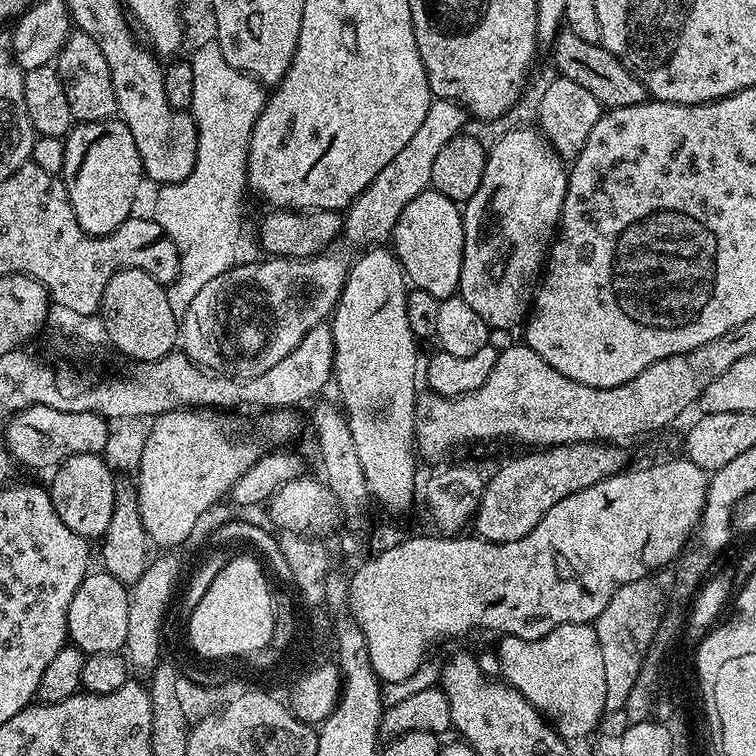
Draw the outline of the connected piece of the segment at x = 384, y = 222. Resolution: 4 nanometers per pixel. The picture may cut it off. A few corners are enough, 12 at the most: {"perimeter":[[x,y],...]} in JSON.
{"perimeter":[[463,104],[422,126],[343,213],[328,251],[240,262],[179,321],[184,355],[266,374],[340,301],[352,255],[429,191]]}

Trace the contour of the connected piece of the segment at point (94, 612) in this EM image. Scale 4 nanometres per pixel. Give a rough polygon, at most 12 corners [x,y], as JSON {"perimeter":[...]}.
{"perimeter":[[89,571],[70,602],[68,640],[120,652],[129,585]]}

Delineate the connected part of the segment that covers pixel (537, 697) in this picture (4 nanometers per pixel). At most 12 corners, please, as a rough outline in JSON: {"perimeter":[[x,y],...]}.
{"perimeter":[[595,625],[503,635],[501,677],[565,740],[605,714]]}

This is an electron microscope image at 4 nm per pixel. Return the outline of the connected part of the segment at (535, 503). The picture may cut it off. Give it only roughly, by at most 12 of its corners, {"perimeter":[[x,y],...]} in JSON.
{"perimeter":[[616,442],[528,450],[487,477],[490,544],[526,538],[550,506],[625,471]]}

